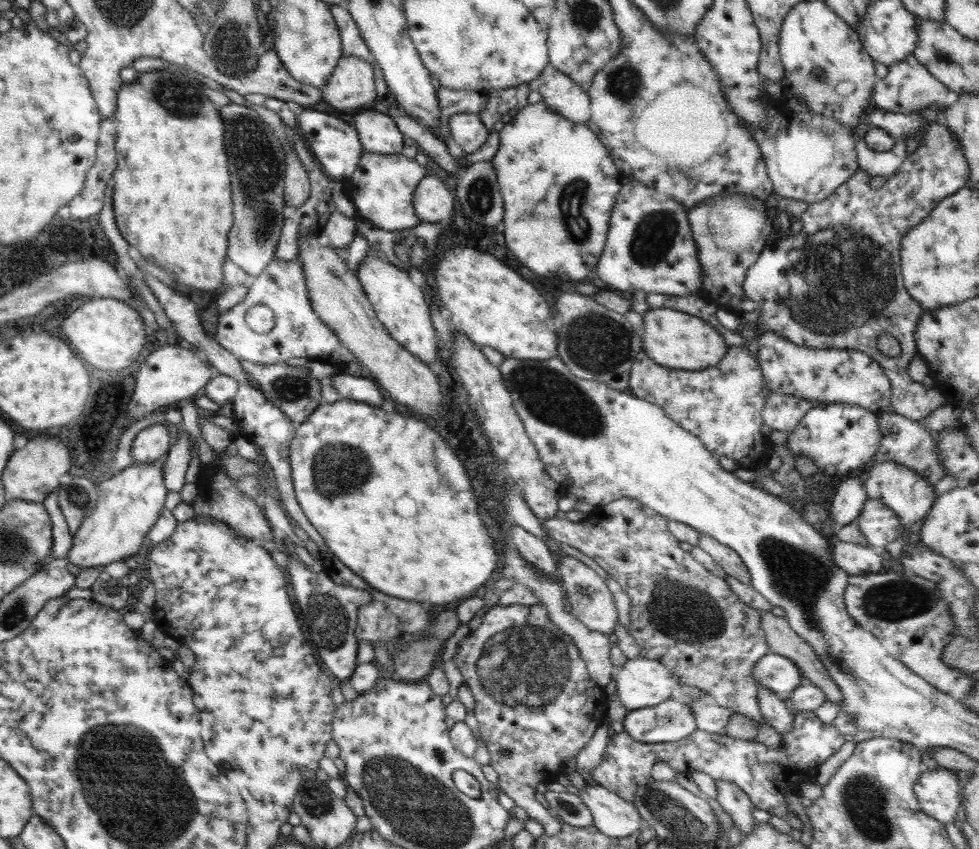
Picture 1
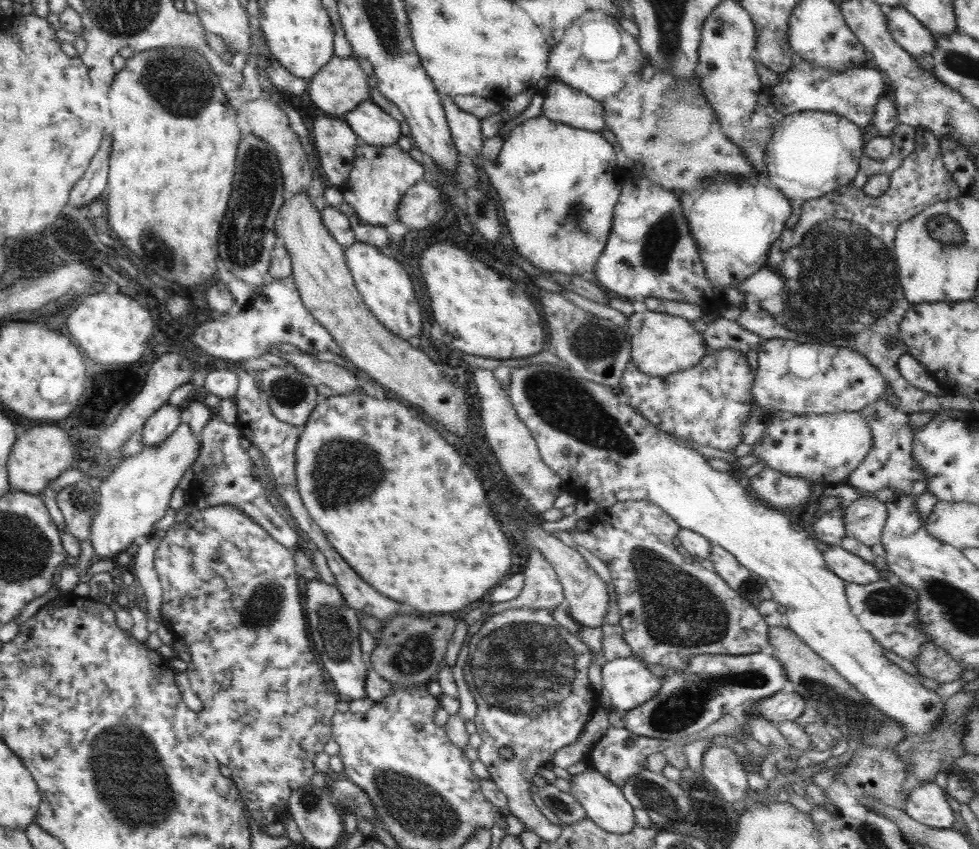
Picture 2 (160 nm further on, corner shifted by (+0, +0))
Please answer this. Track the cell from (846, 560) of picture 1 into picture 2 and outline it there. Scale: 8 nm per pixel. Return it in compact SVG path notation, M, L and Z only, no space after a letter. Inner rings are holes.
M839 544L824 547L823 557L826 566L846 582L864 585L883 577L873 562L866 562L859 555L844 550Z

